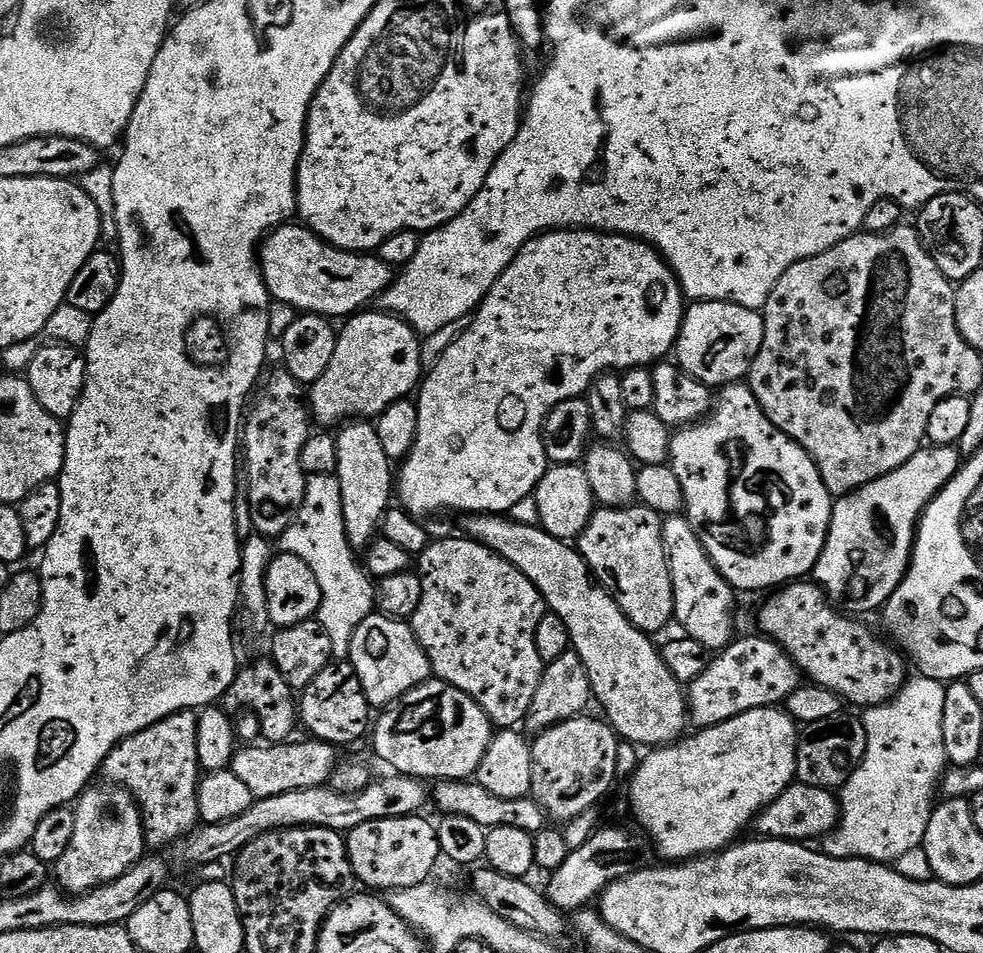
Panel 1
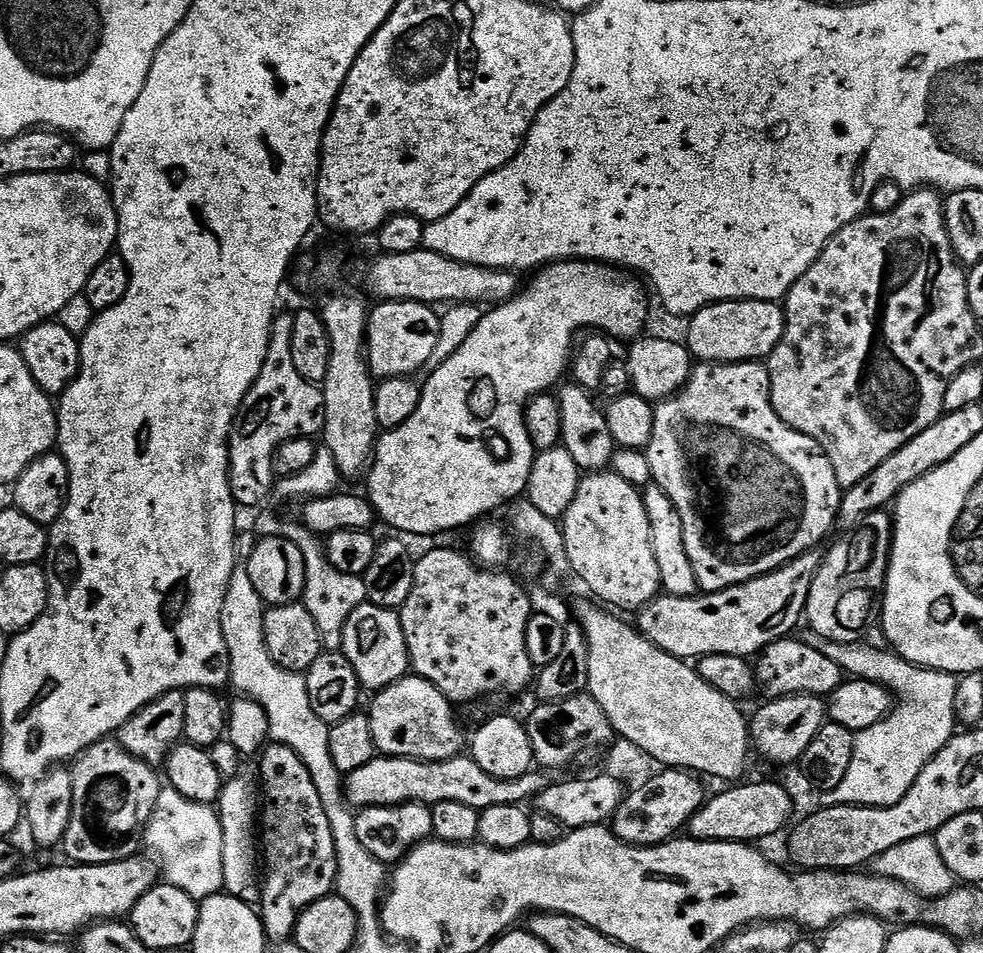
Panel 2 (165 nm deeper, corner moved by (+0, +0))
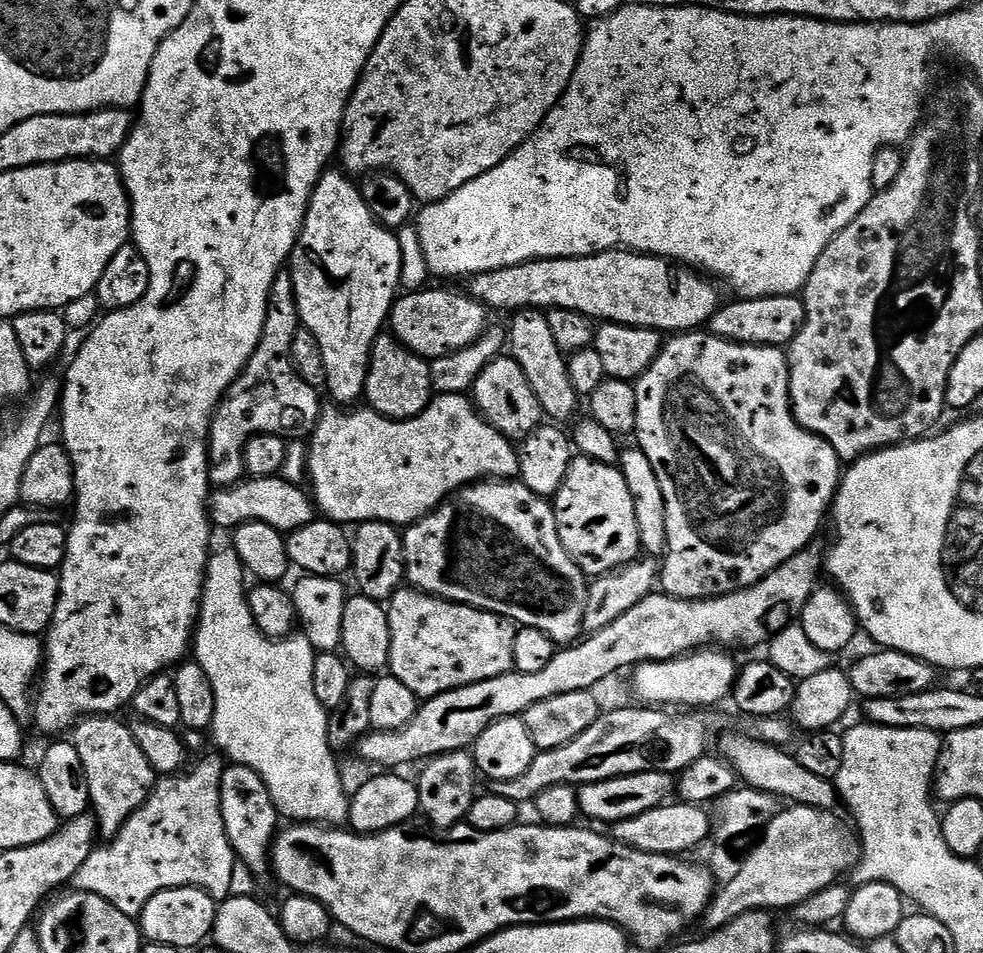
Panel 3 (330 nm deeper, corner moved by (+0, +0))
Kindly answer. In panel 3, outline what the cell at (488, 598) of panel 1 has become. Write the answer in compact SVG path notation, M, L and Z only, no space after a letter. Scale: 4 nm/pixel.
M411 586L399 588L387 601L386 611L390 622L390 674L421 701L452 688L498 678L514 669L517 625L505 616L456 604Z

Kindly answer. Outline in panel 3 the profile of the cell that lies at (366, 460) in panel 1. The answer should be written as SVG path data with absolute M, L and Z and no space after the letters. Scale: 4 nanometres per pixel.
M325 171L312 191L308 213L290 257L290 271L296 305L300 311L300 323L310 330L310 334L314 334L314 338L318 338L318 346L322 346L322 359L326 362L326 392L336 399L333 401L337 405L352 406L364 395L372 347L385 331L392 305L396 303L401 291L404 252L396 237L399 235L393 229L383 228L374 214L370 214L357 181L355 184L352 181L355 179L343 171L332 171Z

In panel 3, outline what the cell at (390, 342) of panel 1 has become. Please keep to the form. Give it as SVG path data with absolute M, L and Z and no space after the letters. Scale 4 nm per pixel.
M428 288L425 292L401 295L392 305L390 332L411 352L434 361L440 357L450 357L463 348L477 343L490 323L489 309L460 292L447 292L444 288Z

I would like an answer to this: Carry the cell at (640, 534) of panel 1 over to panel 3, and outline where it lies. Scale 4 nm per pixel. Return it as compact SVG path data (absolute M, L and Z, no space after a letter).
M577 455L566 478L554 497L558 538L566 546L566 554L589 578L604 576L632 563L641 555L638 518L634 514L634 498L626 478L616 464L598 462L589 456Z

